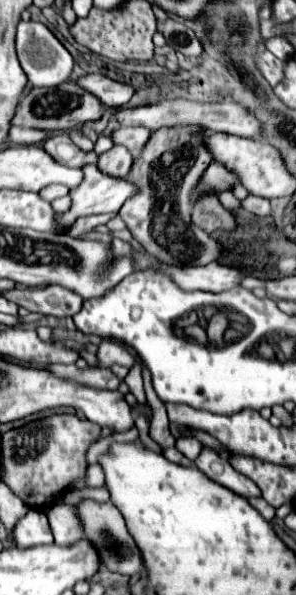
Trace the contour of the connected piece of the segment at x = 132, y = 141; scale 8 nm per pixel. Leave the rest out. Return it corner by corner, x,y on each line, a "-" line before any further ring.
119,127
119,129
111,131
109,137
113,139
115,145
123,145
133,155
137,155
143,149
143,145
147,143
149,135
151,135
151,131
145,127

